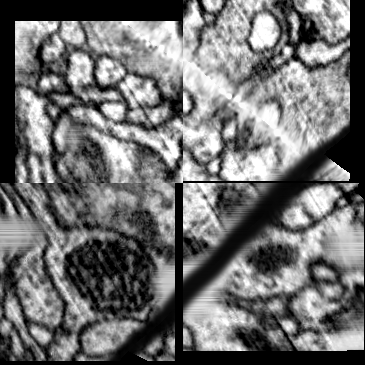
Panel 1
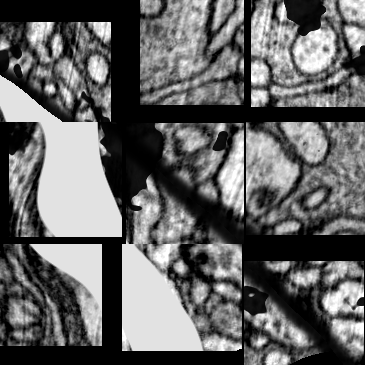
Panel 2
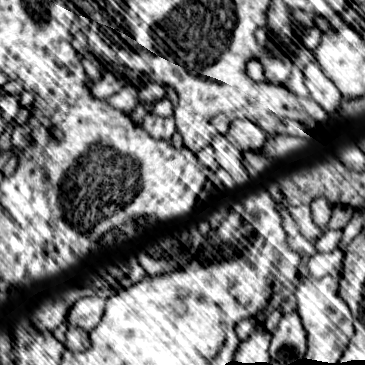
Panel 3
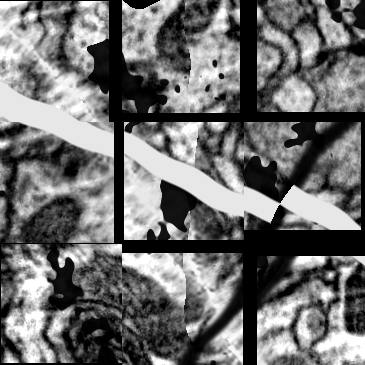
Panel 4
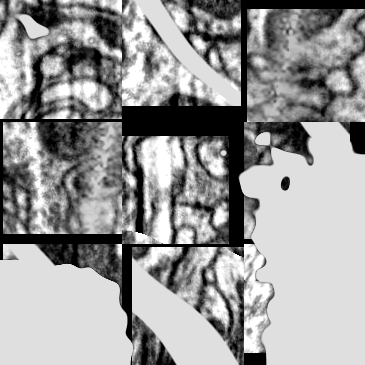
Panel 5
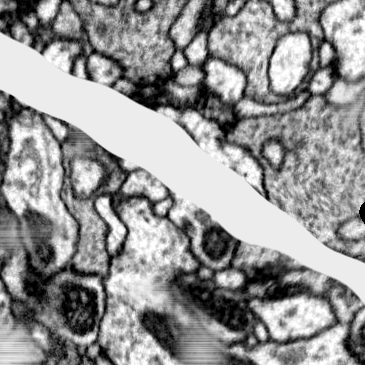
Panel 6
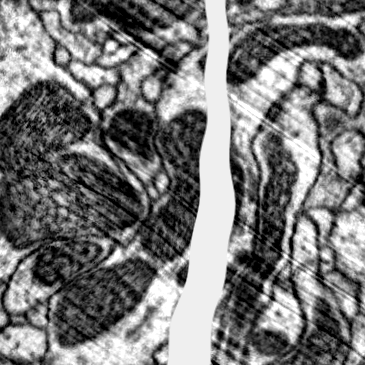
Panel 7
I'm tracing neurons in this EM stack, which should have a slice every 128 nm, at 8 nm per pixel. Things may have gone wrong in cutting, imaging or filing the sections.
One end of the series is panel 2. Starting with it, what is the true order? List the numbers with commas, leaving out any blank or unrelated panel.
2, 6, 1, 4, 3, 5, 7

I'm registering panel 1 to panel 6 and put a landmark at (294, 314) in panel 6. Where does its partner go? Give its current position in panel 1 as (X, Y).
(320, 196)

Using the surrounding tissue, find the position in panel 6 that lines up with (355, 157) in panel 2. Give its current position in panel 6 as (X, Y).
(317, 182)

